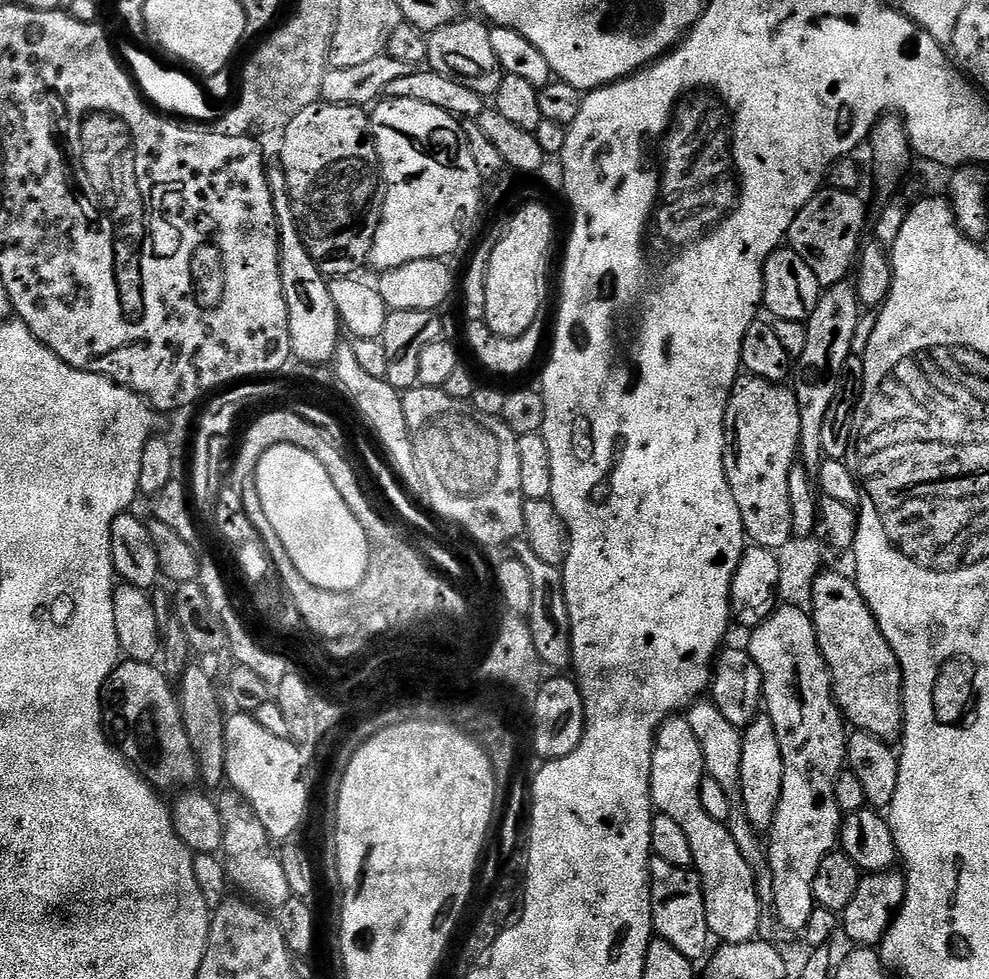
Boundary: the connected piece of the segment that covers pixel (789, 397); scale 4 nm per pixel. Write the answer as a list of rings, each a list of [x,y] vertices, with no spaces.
[[[741,375],[737,379],[736,385],[732,387],[732,392],[728,396],[728,403],[724,409],[724,469],[730,490],[734,494],[734,502],[738,502],[738,514],[742,514],[742,526],[744,527],[745,537],[753,545],[775,550],[786,544],[794,535],[791,528],[790,514],[790,491],[789,479],[793,465],[797,463],[800,451],[800,422],[798,400],[795,398],[793,389],[787,383],[758,378],[757,376]]]

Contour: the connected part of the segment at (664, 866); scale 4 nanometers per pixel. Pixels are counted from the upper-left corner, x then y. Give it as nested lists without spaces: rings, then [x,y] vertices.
[[[653,859],[652,870],[652,927],[659,939],[670,942],[674,950],[686,954],[693,962],[703,961],[709,955],[710,933],[706,922],[706,902],[700,877],[692,868],[670,866],[670,862]]]

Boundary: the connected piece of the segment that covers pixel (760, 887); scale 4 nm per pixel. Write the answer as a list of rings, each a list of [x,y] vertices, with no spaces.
[[[708,698],[697,700],[691,708],[687,709],[686,719],[690,730],[694,730],[694,738],[698,738],[698,742],[702,746],[707,775],[712,776],[714,782],[721,784],[722,790],[726,790],[726,794],[730,798],[732,813],[727,822],[728,832],[734,838],[738,850],[742,850],[742,858],[746,858],[746,866],[750,866],[750,870],[755,876],[756,889],[758,890],[761,911],[757,937],[768,943],[775,943],[778,940],[778,934],[780,935],[780,927],[774,908],[774,876],[770,871],[767,845],[762,839],[761,833],[753,828],[750,821],[746,818],[742,794],[740,793],[740,767],[742,766],[741,729],[735,728],[730,722],[726,722],[722,710],[718,710],[718,706]]]

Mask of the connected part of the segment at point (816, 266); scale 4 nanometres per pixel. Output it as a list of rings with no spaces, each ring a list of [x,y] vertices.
[[[831,186],[821,187],[815,196],[805,201],[790,226],[786,237],[787,247],[792,248],[798,258],[810,266],[810,270],[814,270],[814,278],[818,278],[821,286],[847,281],[853,271],[865,239],[864,204],[858,197],[855,191],[843,192]]]

